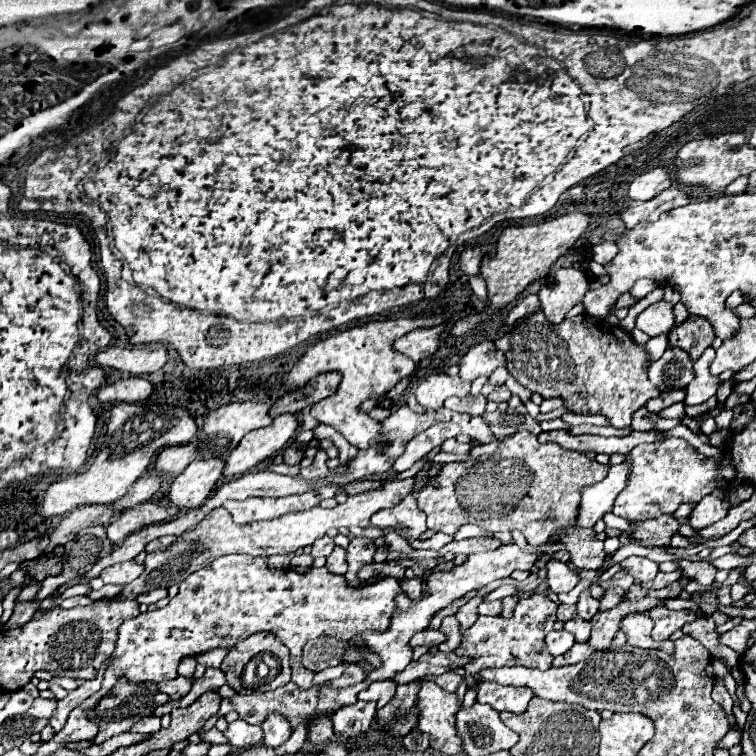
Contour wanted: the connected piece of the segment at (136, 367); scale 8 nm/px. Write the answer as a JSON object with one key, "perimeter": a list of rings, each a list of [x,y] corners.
{"perimeter":[[[160,343],[144,347],[106,347],[96,355],[96,363],[100,367],[112,367],[130,375],[154,373],[164,367],[166,361],[168,353]]]}

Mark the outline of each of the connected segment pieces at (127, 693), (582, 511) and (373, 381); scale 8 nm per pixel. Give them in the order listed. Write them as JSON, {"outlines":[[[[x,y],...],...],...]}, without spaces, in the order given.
{"outlines":[[[[120,679],[112,695],[104,697],[92,713],[92,719],[100,727],[96,735],[96,743],[102,743],[112,735],[128,731],[134,723],[138,723],[144,717],[150,717],[156,707],[168,701],[170,697],[158,693],[156,685],[152,683],[132,685]]],[[[610,465],[610,471],[604,481],[582,489],[582,503],[578,509],[578,527],[594,527],[606,513],[612,511],[614,499],[626,487],[630,475],[630,465]]],[[[442,313],[442,315],[432,315],[432,317],[418,317],[418,319],[388,319],[388,321],[370,321],[368,325],[360,325],[348,331],[340,331],[334,333],[322,341],[318,341],[316,345],[312,345],[304,357],[292,367],[292,371],[284,377],[284,383],[288,385],[290,391],[294,391],[296,387],[306,385],[312,377],[316,377],[318,373],[326,373],[326,371],[340,371],[342,373],[342,383],[338,387],[338,391],[316,403],[312,407],[312,415],[324,423],[334,427],[350,445],[358,447],[358,449],[366,449],[370,445],[370,439],[374,439],[380,433],[380,421],[368,417],[366,413],[358,411],[358,405],[372,397],[372,395],[382,395],[388,393],[402,377],[412,375],[414,371],[414,361],[408,359],[406,355],[398,353],[394,349],[394,341],[402,335],[406,335],[408,331],[414,331],[418,327],[436,327],[440,323],[446,323],[448,319],[452,319],[456,313]]]]}

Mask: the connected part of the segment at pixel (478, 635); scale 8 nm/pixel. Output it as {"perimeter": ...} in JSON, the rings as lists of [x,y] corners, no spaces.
{"perimeter":[[[546,595],[522,597],[510,619],[504,619],[502,615],[478,617],[478,621],[464,633],[462,643],[454,653],[472,659],[470,665],[464,667],[470,675],[476,675],[476,671],[482,671],[486,667],[502,667],[502,665],[550,669],[554,657],[548,653],[544,637],[552,631],[554,623],[556,623],[556,603],[552,603]]]}

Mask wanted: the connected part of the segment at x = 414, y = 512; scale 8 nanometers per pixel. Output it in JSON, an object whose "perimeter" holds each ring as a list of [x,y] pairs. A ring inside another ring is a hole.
{"perimeter":[[[408,495],[402,503],[398,503],[392,509],[378,511],[370,519],[370,523],[380,529],[392,527],[396,533],[402,533],[404,539],[420,539],[420,535],[428,529],[426,519],[424,519],[424,511],[420,511],[414,495]],[[400,525],[404,525],[408,529],[408,533],[400,531]]]}

